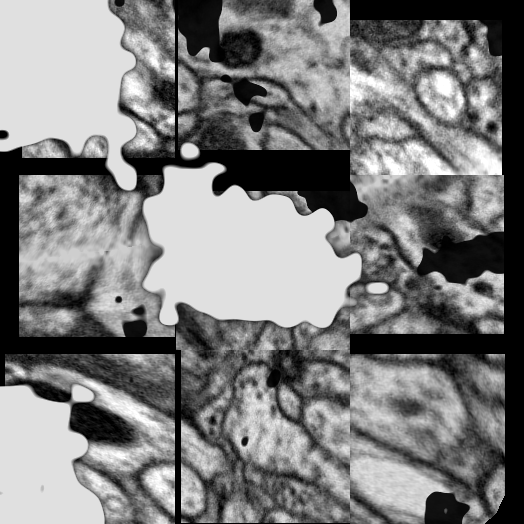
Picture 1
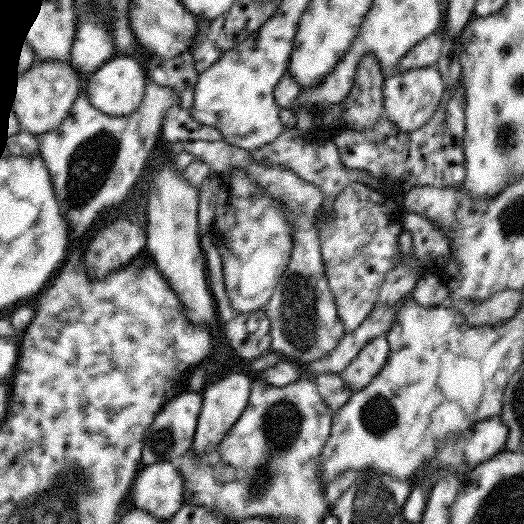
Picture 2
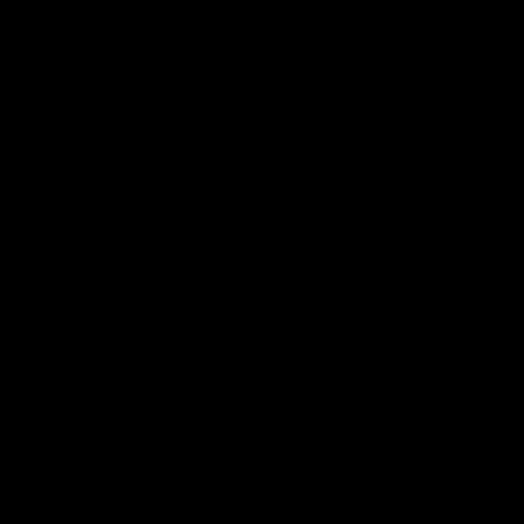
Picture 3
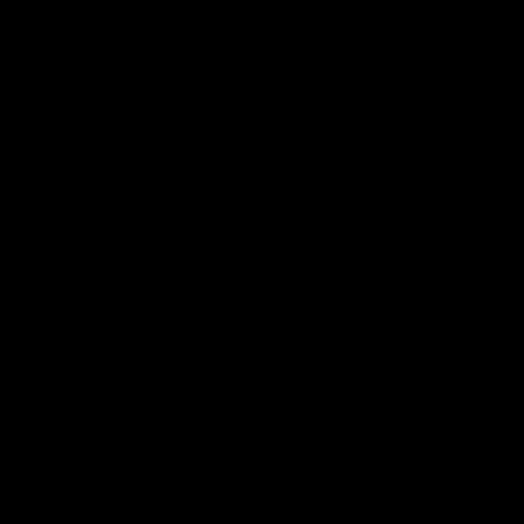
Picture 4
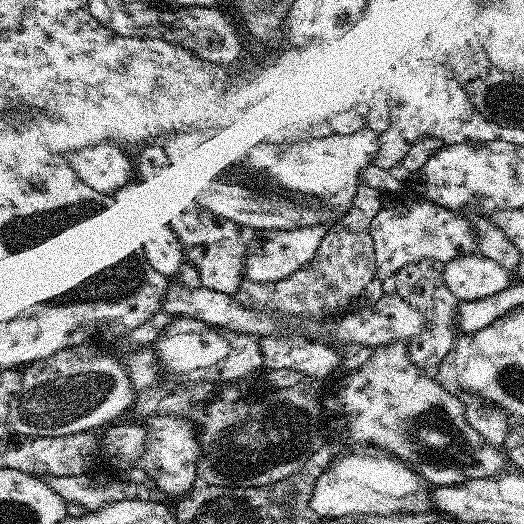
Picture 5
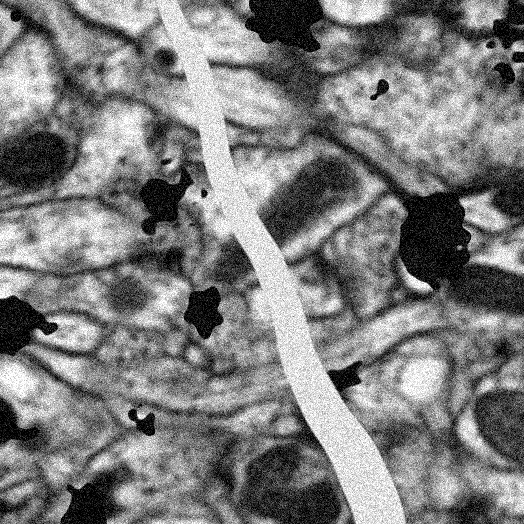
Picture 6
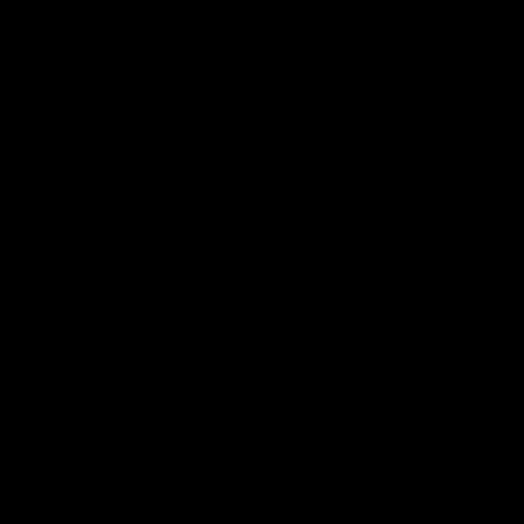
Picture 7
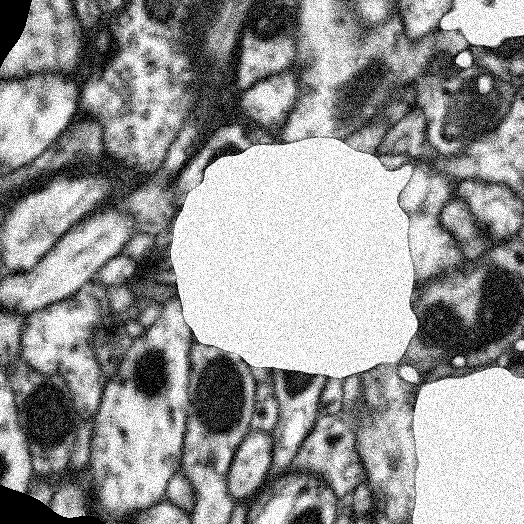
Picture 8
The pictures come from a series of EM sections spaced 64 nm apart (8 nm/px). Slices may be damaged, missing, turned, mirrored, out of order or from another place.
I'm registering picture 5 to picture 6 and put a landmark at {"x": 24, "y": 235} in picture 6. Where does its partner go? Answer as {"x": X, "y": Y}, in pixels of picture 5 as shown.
{"x": 523, "y": 174}

